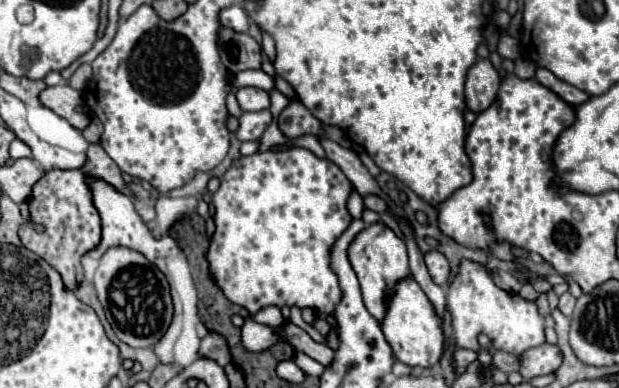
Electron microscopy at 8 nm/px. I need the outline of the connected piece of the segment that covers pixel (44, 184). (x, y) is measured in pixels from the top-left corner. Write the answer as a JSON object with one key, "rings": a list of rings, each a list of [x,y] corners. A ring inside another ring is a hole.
{"rings":[[[91,144],[87,150],[87,156],[89,156],[89,164],[85,164],[81,172],[53,170],[43,174],[43,178],[35,184],[33,194],[29,198],[31,224],[23,224],[19,230],[23,246],[39,254],[43,260],[47,260],[61,274],[65,286],[71,290],[75,290],[83,278],[81,256],[91,248],[95,248],[101,238],[101,222],[99,222],[97,210],[93,208],[91,192],[89,192],[89,186],[85,184],[85,176],[101,176],[105,182],[113,184],[117,190],[131,196],[131,190],[121,178],[121,170],[117,168],[117,164],[113,164],[109,154],[99,144]]]}

